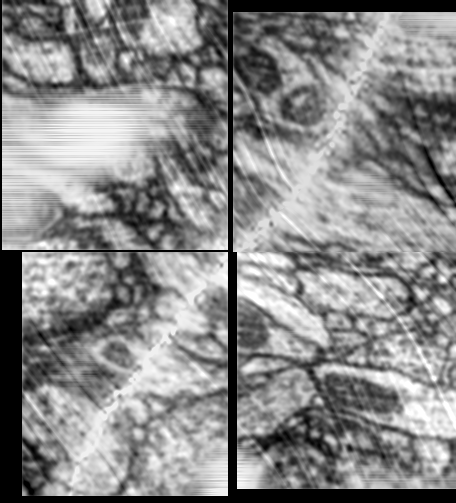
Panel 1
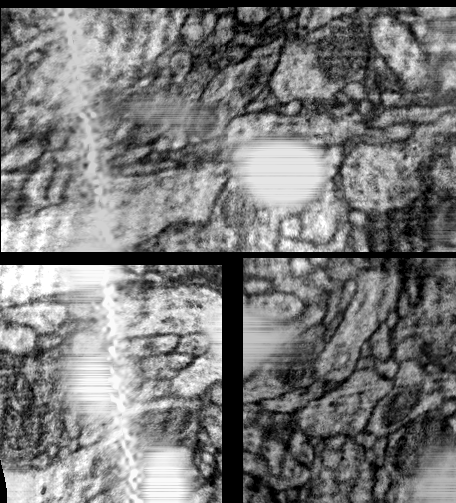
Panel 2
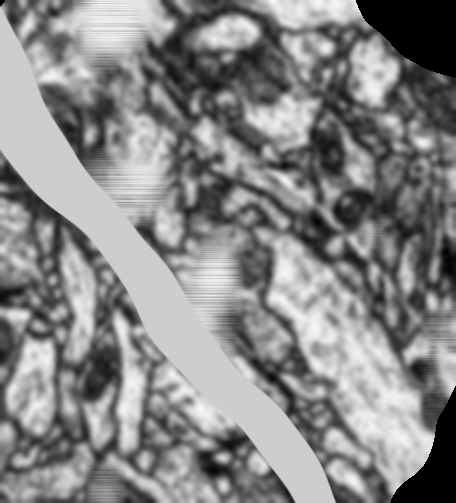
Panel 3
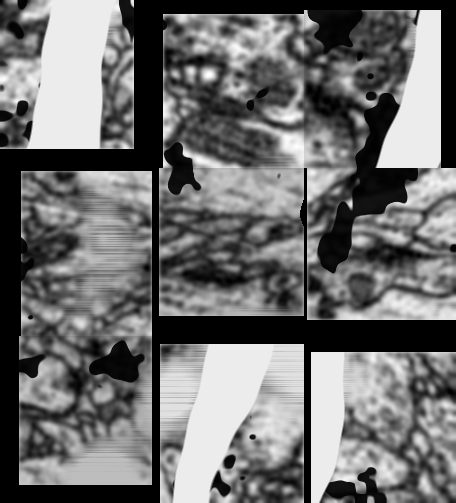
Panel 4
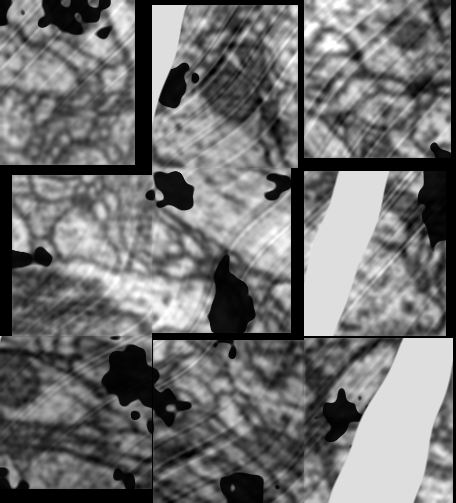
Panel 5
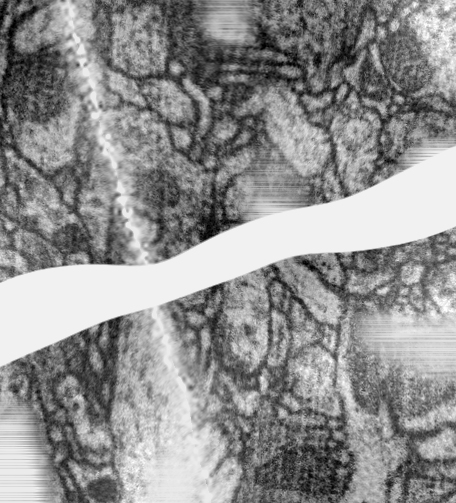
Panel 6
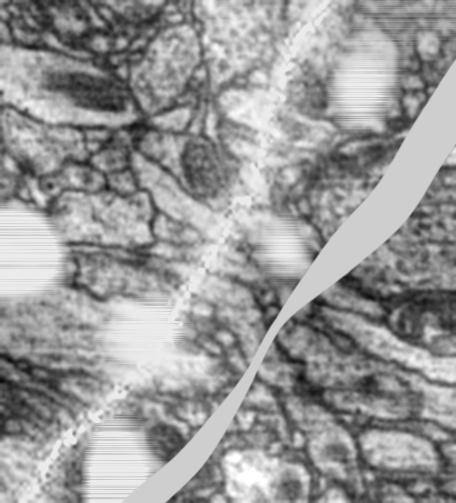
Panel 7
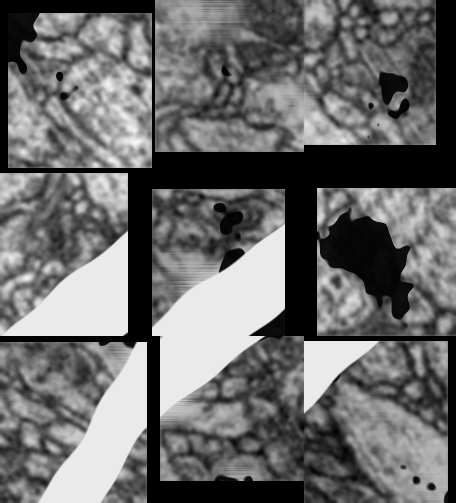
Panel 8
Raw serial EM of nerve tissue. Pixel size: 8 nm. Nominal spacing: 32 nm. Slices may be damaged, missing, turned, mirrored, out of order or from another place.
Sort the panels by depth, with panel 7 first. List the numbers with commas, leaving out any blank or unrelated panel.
7, 1, 4, 3, 2, 6, 5, 8

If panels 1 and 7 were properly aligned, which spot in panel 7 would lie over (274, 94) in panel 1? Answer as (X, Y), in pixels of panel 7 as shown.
(148, 424)

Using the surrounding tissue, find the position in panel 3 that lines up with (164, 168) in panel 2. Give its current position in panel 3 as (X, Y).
(339, 270)

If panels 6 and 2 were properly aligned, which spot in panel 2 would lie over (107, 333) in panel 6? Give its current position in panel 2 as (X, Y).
(157, 160)

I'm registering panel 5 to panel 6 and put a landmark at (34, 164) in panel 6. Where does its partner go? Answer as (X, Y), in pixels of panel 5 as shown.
(88, 390)

